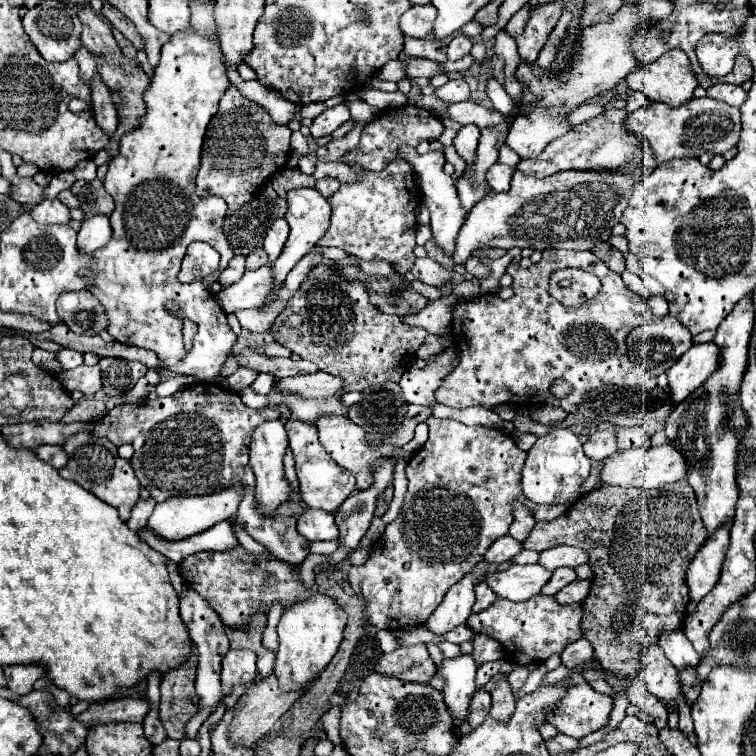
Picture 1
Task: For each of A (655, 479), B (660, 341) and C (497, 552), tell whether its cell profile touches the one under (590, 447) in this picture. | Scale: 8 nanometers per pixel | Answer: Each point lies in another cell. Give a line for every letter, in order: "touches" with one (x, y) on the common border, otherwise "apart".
A: touches (611, 455)
B: apart
C: apart

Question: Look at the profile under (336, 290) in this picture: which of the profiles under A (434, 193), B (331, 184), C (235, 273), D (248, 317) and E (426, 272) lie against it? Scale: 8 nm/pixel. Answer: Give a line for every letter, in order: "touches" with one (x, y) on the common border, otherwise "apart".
A: apart
B: apart
C: apart
D: touches (277, 315)
E: apart

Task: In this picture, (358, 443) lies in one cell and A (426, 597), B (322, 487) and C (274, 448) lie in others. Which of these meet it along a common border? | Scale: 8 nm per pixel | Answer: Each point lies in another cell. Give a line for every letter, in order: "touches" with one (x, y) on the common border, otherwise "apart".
A: touches (423, 443)
B: touches (334, 459)
C: apart

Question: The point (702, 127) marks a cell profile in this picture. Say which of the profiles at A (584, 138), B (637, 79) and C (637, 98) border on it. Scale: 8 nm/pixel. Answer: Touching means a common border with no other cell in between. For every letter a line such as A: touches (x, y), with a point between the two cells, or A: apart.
A: touches (641, 139)
B: touches (673, 106)
C: touches (641, 107)

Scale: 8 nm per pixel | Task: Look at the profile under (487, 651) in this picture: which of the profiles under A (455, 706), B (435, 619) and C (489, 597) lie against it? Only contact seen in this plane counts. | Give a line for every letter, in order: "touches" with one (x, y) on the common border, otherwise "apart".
A: touches (474, 661)
B: apart
C: apart

